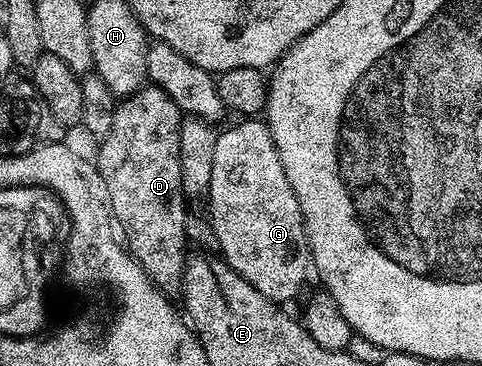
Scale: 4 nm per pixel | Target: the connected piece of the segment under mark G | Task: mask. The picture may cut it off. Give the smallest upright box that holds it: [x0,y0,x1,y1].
[206,121,310,305]

